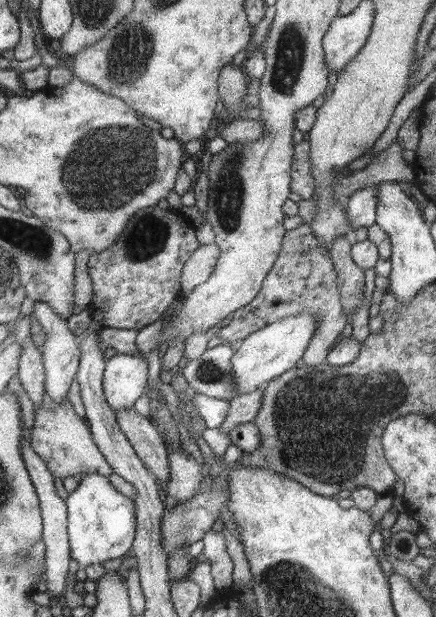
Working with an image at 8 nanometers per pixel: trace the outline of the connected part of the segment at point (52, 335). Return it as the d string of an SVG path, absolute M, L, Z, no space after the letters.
M35 302L33 317L46 332L46 339L42 349L44 369L46 372L45 391L55 402L61 402L67 397L74 379L77 379L77 371L81 360L79 338L69 329L67 320L62 319L48 302Z

